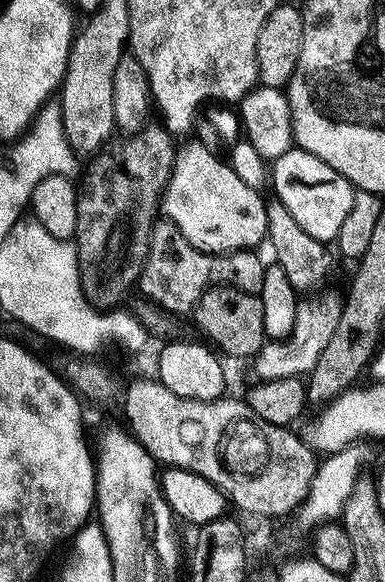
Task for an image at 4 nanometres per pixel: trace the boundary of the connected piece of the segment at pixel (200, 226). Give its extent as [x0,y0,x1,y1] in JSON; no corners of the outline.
[161,140,269,256]

